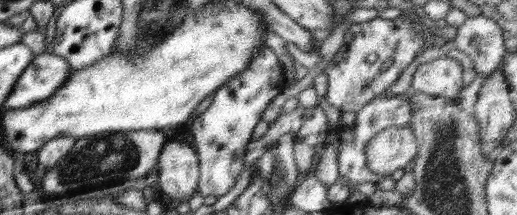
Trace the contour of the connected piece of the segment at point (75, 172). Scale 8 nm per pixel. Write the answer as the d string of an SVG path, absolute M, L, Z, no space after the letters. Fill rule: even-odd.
M141 129L139 131L105 131L93 137L77 139L69 155L45 171L42 185L53 191L55 197L76 195L83 191L103 189L119 183L139 184L145 180L149 169L158 163L161 148L171 136L170 129Z

